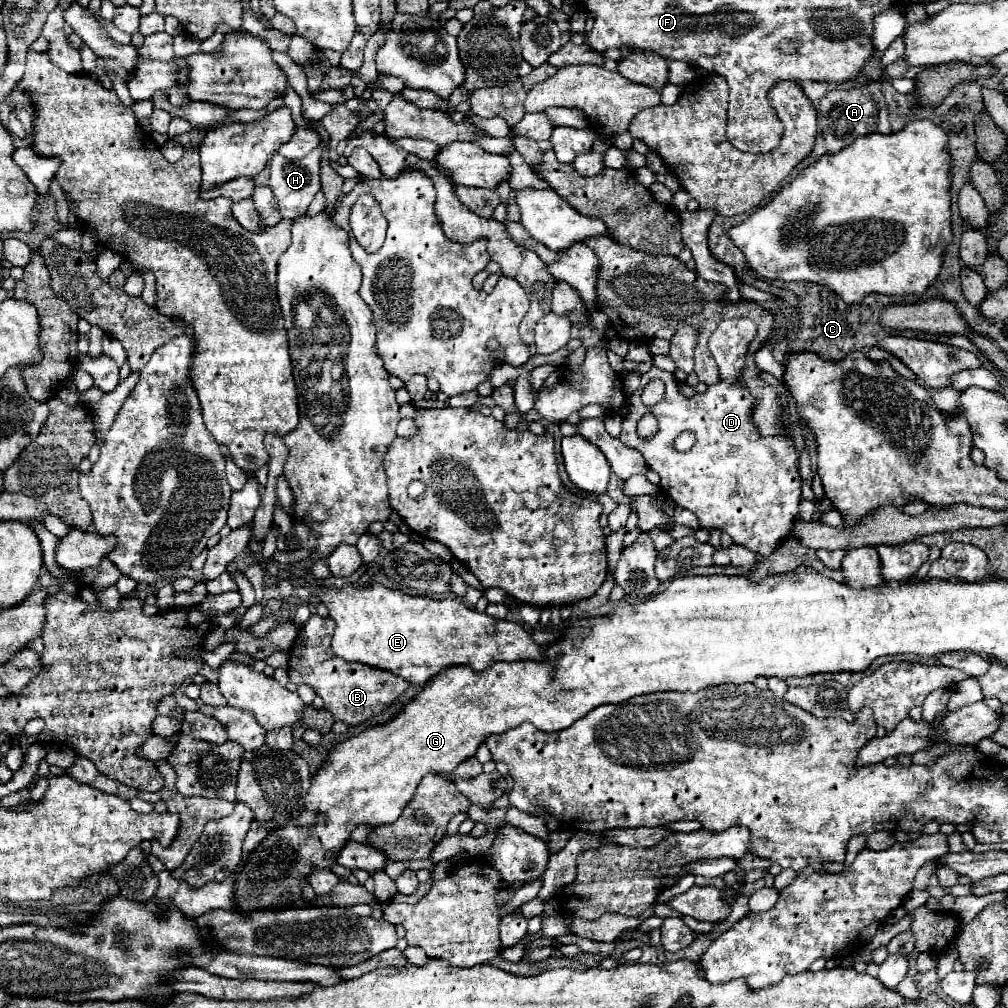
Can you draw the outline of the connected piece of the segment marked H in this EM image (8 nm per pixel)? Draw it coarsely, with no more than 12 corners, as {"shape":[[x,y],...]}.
{"shape":[[323,146],[299,160],[269,160],[283,218],[305,214],[321,190]]}

